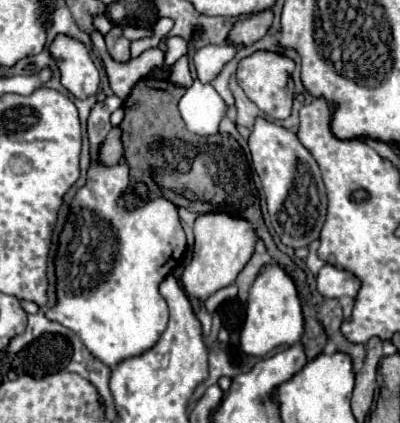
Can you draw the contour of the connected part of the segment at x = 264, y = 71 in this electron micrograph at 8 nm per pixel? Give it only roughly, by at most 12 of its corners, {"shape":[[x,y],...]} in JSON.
{"shape":[[256,51],[238,63],[240,87],[272,119],[294,101],[288,57]]}

